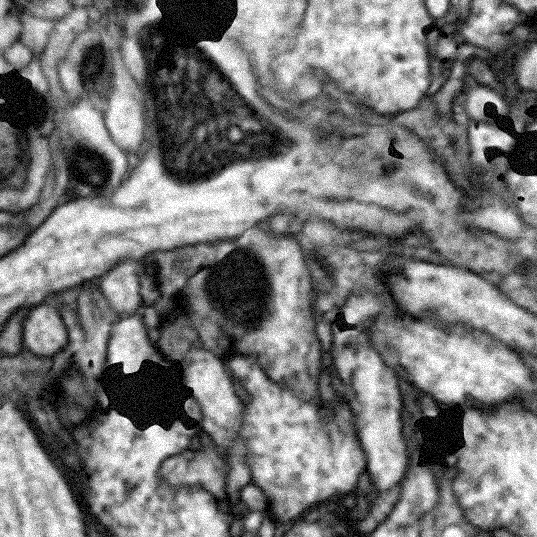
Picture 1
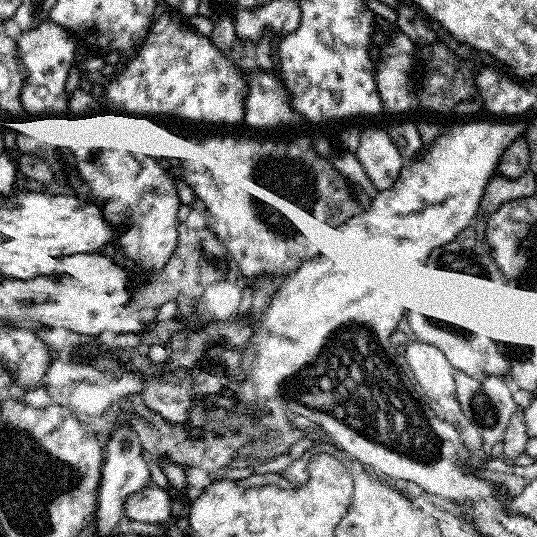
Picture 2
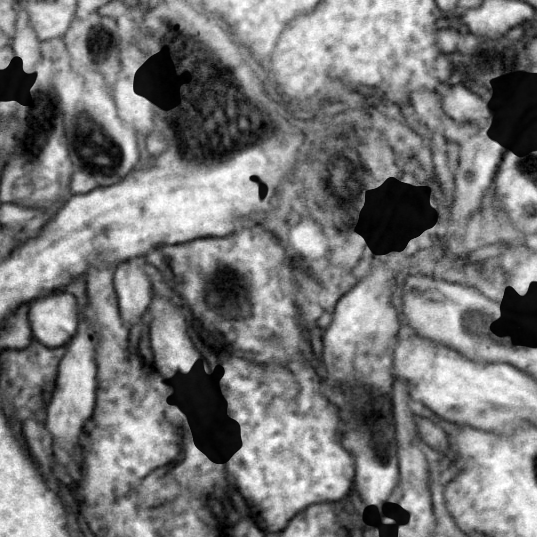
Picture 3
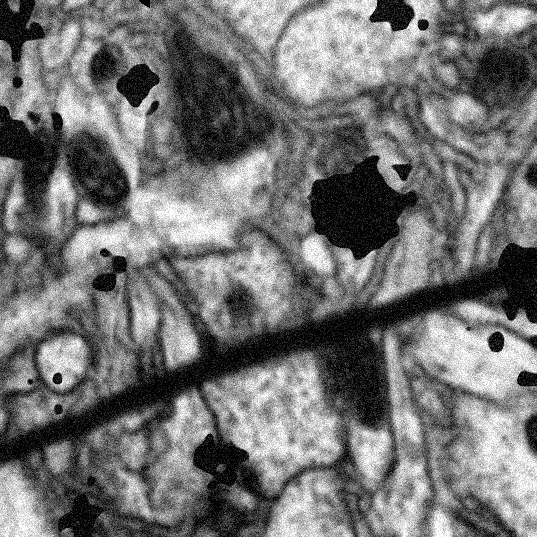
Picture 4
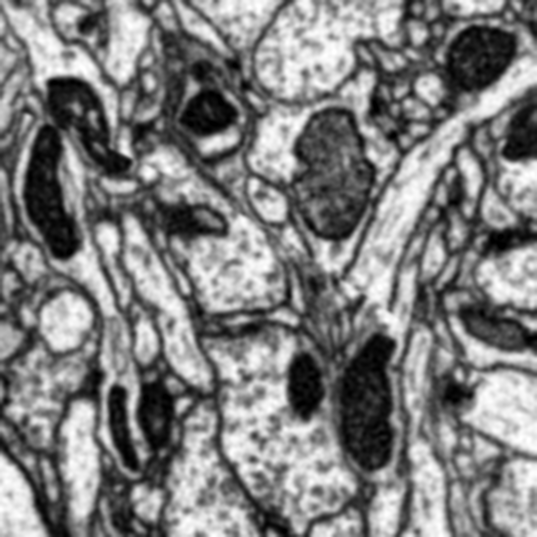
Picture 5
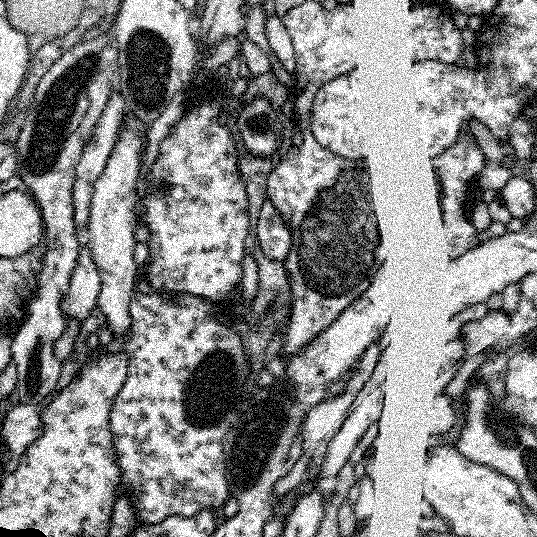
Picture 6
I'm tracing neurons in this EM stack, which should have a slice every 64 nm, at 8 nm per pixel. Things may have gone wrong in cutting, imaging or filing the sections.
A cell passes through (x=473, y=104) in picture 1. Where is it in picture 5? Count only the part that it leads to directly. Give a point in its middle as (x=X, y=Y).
(x=430, y=88)

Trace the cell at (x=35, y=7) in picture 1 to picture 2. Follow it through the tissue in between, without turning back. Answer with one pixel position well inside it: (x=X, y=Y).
(x=535, y=447)

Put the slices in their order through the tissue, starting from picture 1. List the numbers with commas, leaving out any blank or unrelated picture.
1, 2, 3, 4, 5, 6

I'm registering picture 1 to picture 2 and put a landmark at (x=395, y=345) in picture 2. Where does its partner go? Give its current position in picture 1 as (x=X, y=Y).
(x=150, y=146)

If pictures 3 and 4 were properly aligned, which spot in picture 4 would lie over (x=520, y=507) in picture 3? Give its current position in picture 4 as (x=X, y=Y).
(x=515, y=474)

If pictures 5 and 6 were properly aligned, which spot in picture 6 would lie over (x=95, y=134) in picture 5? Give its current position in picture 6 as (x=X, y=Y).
(x=153, y=95)

